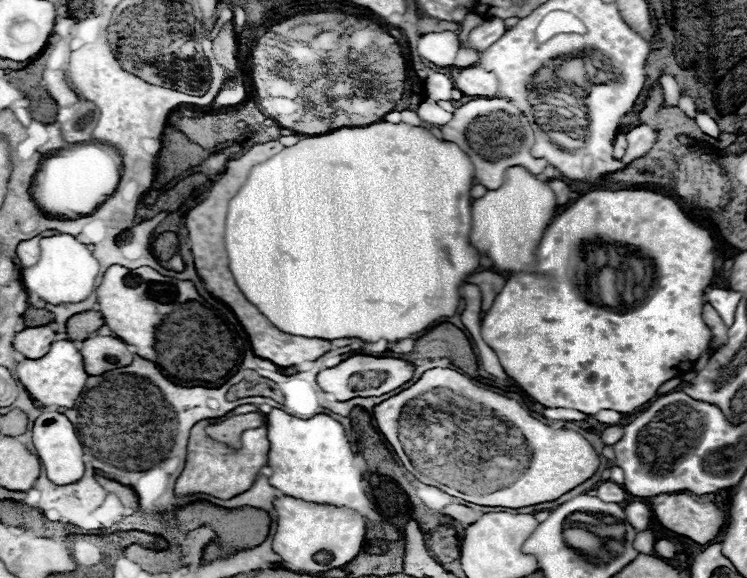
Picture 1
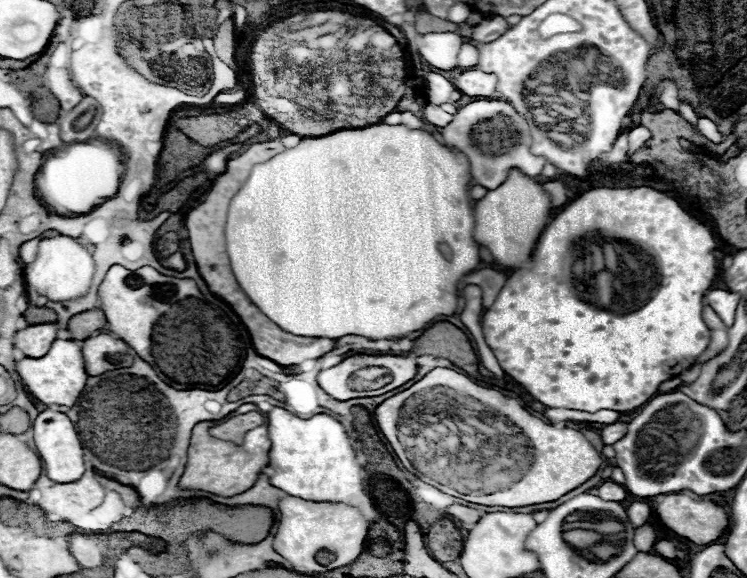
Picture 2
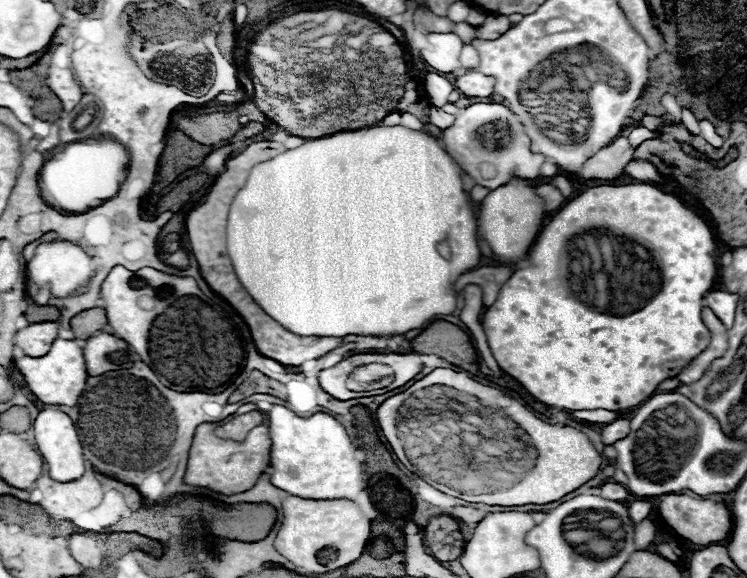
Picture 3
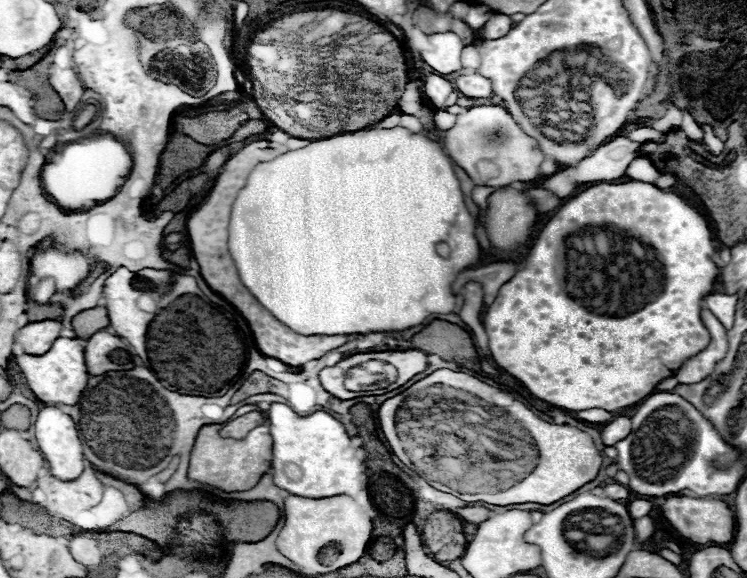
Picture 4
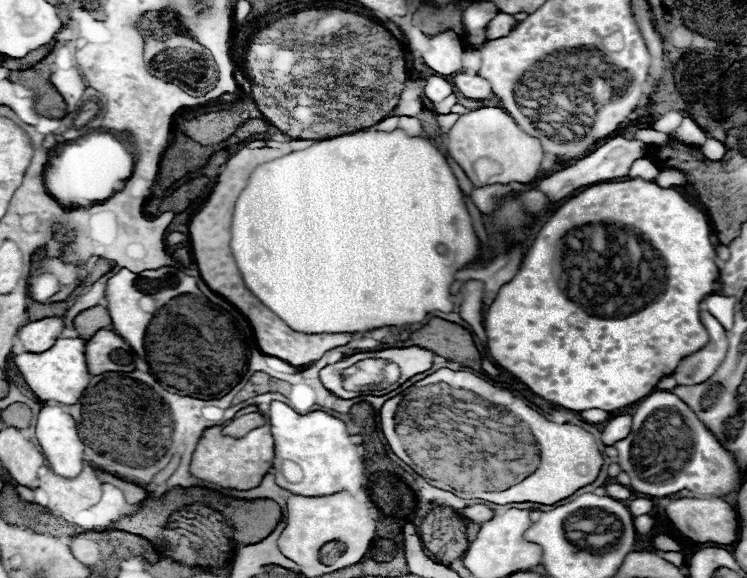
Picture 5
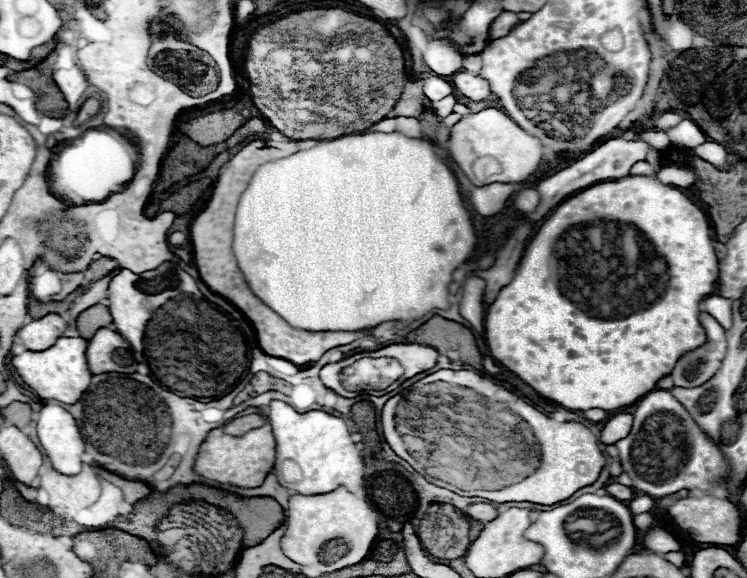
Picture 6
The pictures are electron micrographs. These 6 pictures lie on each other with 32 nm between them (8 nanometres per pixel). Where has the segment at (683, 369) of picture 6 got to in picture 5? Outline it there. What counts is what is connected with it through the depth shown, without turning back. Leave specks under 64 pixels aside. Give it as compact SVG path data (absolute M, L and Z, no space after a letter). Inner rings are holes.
M706 310L700 312L700 320L710 334L710 342L702 350L698 350L698 354L690 354L678 364L678 368L672 374L678 386L692 386L692 384L700 384L702 380L708 380L726 356L728 340L722 324Z

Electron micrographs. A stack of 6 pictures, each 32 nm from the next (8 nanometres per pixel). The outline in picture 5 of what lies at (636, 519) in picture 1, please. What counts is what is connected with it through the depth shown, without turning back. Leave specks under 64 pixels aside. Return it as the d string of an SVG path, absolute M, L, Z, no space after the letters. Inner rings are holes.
M636 498L628 504L628 510L630 514L636 518L636 516L642 516L642 514L648 514L652 510L652 500L648 498Z

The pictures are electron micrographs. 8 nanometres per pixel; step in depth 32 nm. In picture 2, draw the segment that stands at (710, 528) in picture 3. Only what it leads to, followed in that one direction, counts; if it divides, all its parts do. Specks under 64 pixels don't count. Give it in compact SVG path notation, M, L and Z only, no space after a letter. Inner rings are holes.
M660 494L652 500L660 522L696 544L710 544L728 528L728 514L716 502L694 500L686 494Z

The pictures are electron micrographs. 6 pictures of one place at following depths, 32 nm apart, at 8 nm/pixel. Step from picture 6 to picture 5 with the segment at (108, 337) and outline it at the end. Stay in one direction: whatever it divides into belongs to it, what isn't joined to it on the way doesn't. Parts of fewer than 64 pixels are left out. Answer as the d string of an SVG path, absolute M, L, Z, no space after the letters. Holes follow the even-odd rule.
M102 328L86 342L86 364L92 376L102 372L130 372L136 368L130 344L118 334Z

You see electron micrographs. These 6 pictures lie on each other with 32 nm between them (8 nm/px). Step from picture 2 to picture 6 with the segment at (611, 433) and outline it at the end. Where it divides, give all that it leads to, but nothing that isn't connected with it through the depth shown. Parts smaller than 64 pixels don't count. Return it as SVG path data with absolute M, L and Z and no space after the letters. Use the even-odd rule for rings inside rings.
M616 414L612 416L610 420L606 420L604 428L602 428L602 436L600 440L604 444L614 444L622 438L626 438L630 434L630 428L632 428L632 414Z

